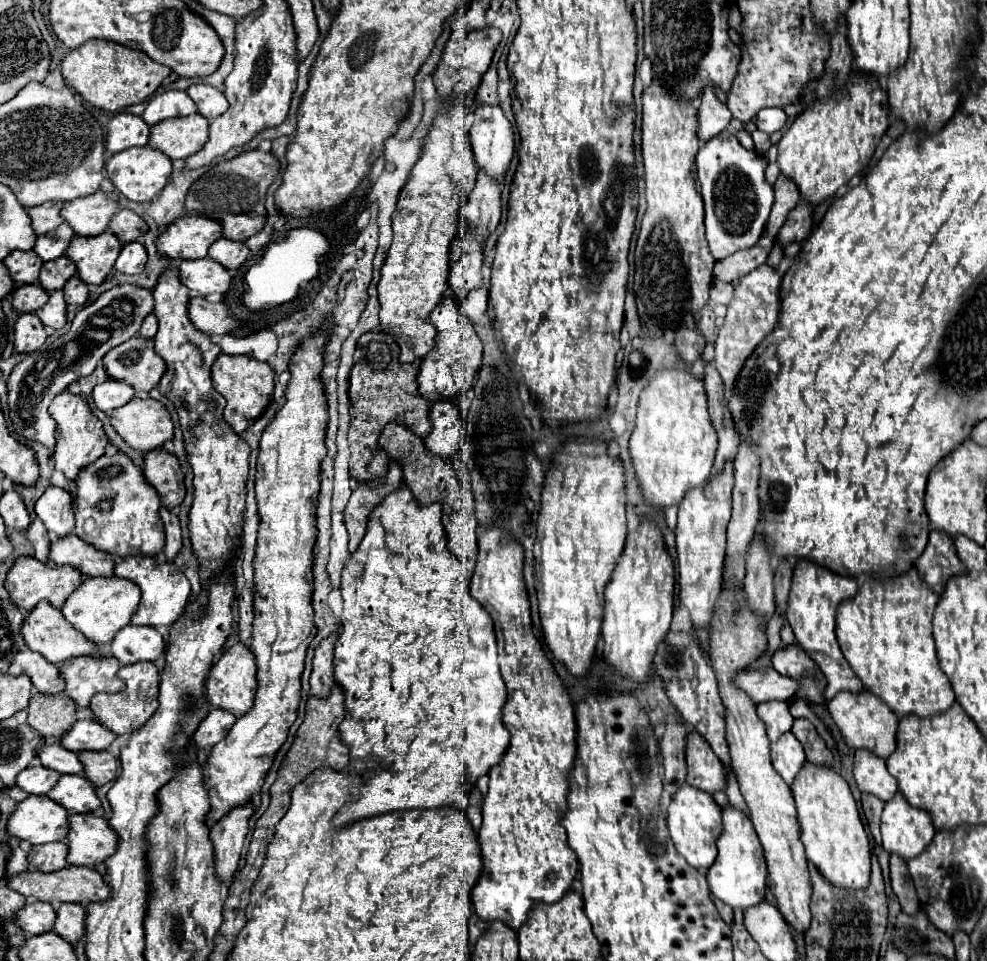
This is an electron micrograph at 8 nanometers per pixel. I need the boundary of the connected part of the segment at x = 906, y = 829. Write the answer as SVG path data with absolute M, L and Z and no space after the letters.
M897 792L893 800L885 802L881 814L881 834L883 846L889 852L899 854L903 860L911 860L933 840L935 828L933 820L929 820L929 812L913 808L905 796Z

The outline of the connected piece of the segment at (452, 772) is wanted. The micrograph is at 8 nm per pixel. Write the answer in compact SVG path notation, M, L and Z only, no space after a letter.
M401 486L395 492L391 492L369 516L367 524L367 534L361 540L357 552L351 554L343 576L341 576L341 596L343 596L343 614L341 614L341 624L343 630L337 638L335 644L335 682L341 684L343 694L345 694L345 718L339 724L339 738L343 744L349 746L349 756L351 756L351 766L349 770L361 778L365 778L361 784L351 788L351 796L347 806L343 806L337 816L335 816L335 828L349 826L357 820L387 814L393 810L411 810L411 808L441 808L441 806L451 806L453 804L453 794L457 788L465 788L467 792L473 790L473 784L489 774L489 770L505 756L505 750L509 746L509 732L503 728L501 720L501 708L507 698L507 688L505 682L499 674L499 662L497 662L497 644L495 644L495 630L493 622L487 614L487 610L473 600L469 594L469 584L471 576L463 568L463 564L449 552L447 546L447 536L441 524L441 504L431 504L431 506L419 506L409 488Z

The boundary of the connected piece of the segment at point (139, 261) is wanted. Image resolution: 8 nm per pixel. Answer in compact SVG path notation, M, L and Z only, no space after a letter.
M129 242L129 244L123 244L119 258L115 262L115 270L123 272L123 274L139 274L143 270L145 262L147 262L145 246L139 242Z

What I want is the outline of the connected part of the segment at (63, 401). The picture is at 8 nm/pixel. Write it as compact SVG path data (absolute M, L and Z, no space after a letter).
M63 390L53 398L53 402L49 404L49 414L57 422L57 446L53 454L53 468L61 470L67 480L75 480L85 466L93 464L97 458L105 454L105 446L109 440L103 432L103 424L91 412L87 400L83 396L71 394L69 390Z

